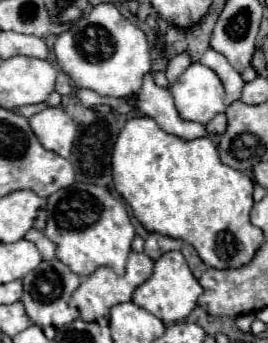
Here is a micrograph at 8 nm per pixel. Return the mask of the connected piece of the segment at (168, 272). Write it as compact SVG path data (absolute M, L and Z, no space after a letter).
M179 250L167 252L163 254L157 262L155 262L155 270L151 274L151 278L147 282L143 282L135 292L133 292L133 302L145 310L149 310L151 314L155 314L159 320L163 320L165 324L175 324L185 320L191 310L197 306L197 298L203 294L203 288L199 286L199 282L195 280L195 276L191 274L183 254Z

